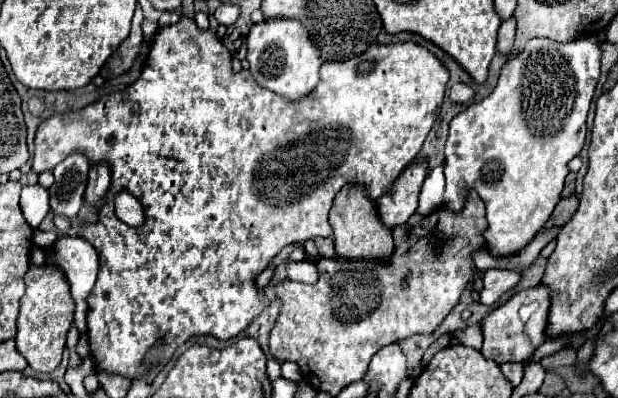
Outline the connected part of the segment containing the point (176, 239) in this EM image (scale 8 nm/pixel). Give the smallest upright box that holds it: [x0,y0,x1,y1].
[32,16,448,382]

